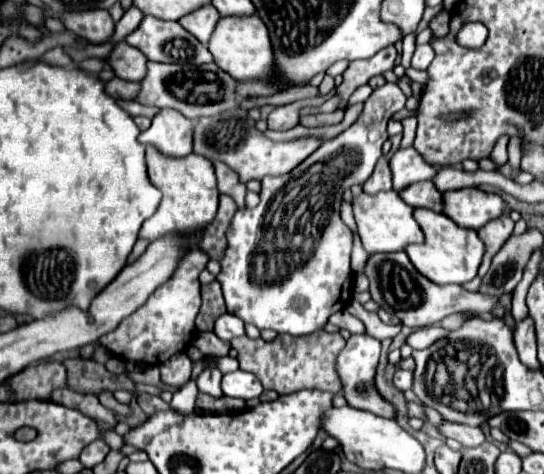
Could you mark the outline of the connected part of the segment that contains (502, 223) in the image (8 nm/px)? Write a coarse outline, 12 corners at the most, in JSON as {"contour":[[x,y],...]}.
{"contour":[[502,215],[486,223],[478,235],[486,255],[478,269],[484,277],[492,257],[512,235],[514,221]]}

